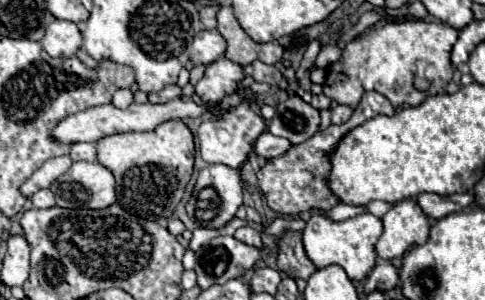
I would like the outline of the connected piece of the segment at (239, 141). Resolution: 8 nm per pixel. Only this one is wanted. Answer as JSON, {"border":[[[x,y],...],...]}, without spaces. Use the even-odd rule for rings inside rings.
{"border":[[[245,100],[233,111],[219,111],[214,113],[218,121],[204,121],[198,128],[198,140],[200,140],[200,154],[202,160],[208,164],[228,164],[228,166],[240,166],[248,160],[248,154],[254,148],[254,142],[258,136],[266,130],[266,122],[262,116],[254,113],[250,108],[250,102]]]}

